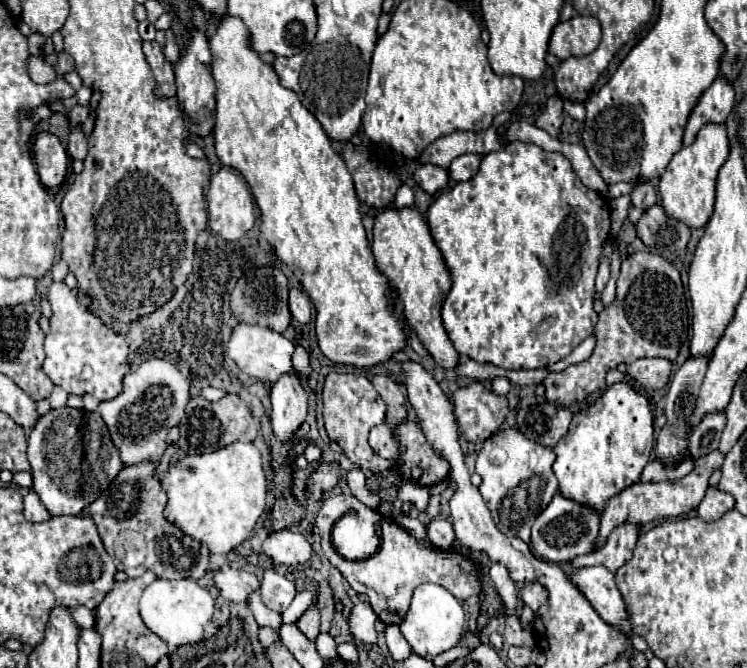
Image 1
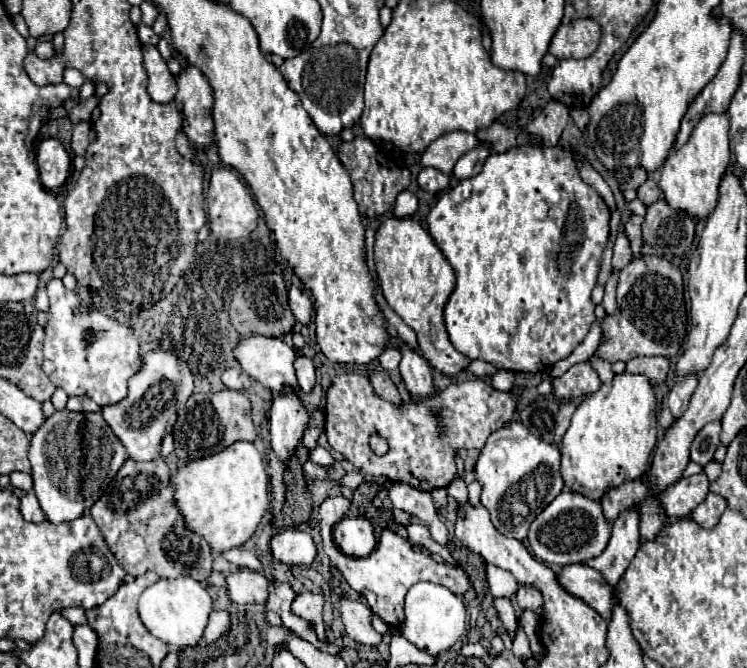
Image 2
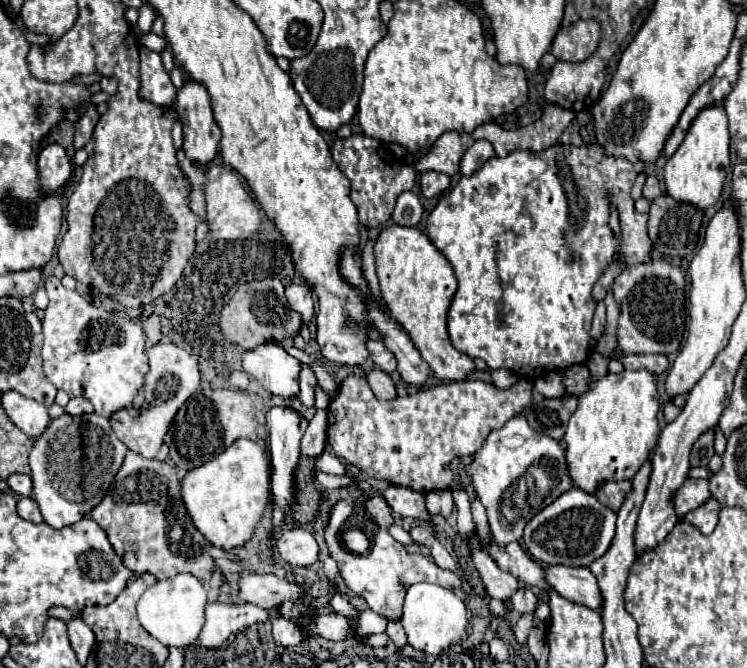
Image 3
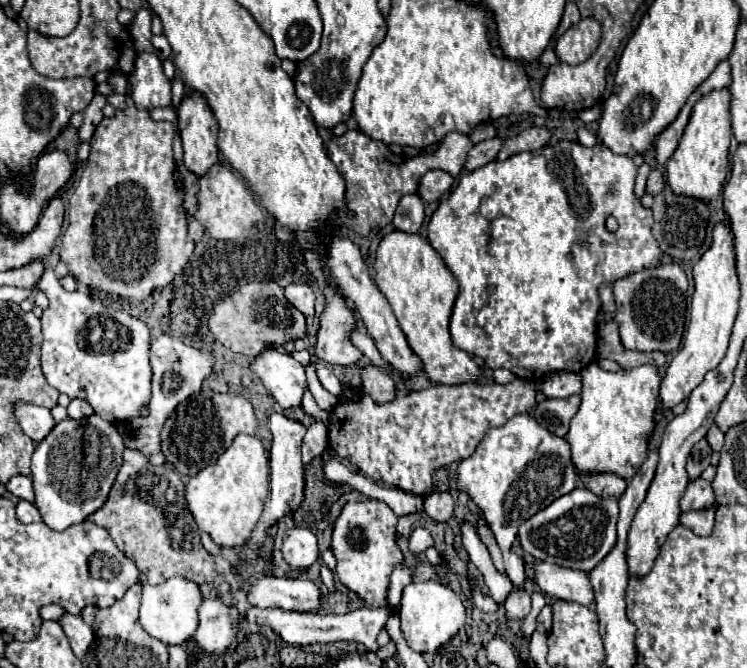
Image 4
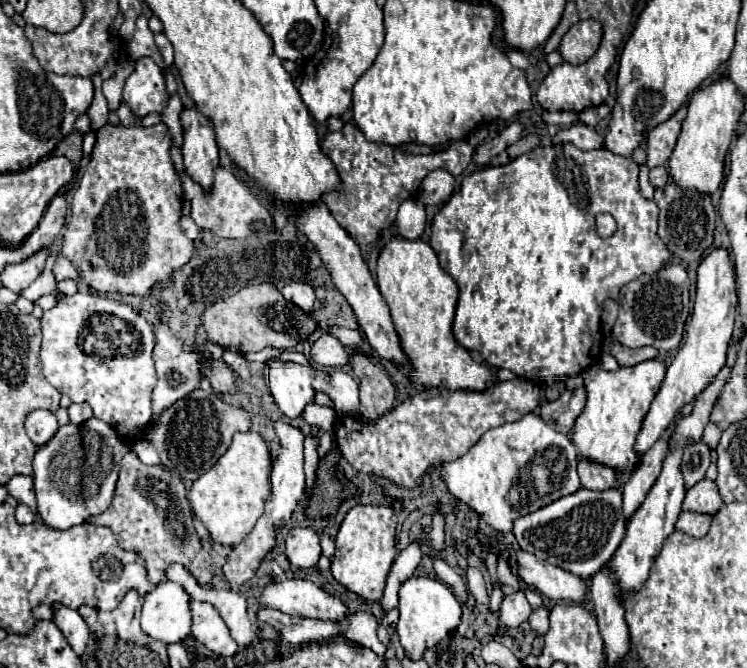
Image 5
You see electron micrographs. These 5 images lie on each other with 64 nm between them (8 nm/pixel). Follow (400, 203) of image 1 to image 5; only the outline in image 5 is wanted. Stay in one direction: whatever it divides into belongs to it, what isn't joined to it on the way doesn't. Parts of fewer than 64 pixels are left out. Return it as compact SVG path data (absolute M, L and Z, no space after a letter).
M406 200L396 218L396 228L400 230L400 236L406 240L418 240L426 228L426 212L424 204L416 200Z

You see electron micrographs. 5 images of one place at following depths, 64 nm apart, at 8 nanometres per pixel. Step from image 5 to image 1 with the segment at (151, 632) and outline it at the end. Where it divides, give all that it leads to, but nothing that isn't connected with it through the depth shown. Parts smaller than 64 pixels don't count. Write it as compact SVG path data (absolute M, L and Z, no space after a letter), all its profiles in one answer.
M182 578L182 580L156 580L156 582L152 582L144 590L144 594L140 598L140 616L142 616L144 624L148 626L150 632L160 636L168 644L170 652L174 652L178 646L200 642L204 638L204 626L206 626L206 622L210 622L212 612L214 612L214 598L210 596L210 592L206 588L198 586L198 582L190 580L190 578Z

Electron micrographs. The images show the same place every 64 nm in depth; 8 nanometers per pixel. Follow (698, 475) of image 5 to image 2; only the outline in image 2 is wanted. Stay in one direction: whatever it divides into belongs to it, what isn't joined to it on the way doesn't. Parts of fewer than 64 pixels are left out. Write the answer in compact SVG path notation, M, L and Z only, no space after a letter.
M710 422L708 426L704 426L704 430L700 430L700 434L696 434L690 446L692 462L706 466L712 460L718 442L720 442L720 422Z

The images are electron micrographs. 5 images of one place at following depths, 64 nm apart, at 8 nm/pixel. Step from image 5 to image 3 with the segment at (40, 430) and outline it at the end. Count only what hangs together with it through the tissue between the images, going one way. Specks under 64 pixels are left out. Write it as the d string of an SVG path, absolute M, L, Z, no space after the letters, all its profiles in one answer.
M8 392L2 396L2 406L10 420L30 438L40 438L42 432L50 424L50 416L46 406L40 406L38 402L24 398L22 394Z

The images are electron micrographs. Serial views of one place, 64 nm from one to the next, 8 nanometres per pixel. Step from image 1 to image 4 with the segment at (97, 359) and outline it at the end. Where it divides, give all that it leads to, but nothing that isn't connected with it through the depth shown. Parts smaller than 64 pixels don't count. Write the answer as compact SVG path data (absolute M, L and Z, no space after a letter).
M50 266L44 268L44 274L36 282L34 290L41 290L50 300L50 306L42 314L42 332L44 332L42 372L48 384L54 386L58 392L68 394L70 398L88 400L94 412L112 424L126 424L138 416L148 416L148 398L152 386L152 366L148 360L150 354L148 326L142 320L130 316L128 312L106 306L100 300L90 298L88 294L66 292Z

